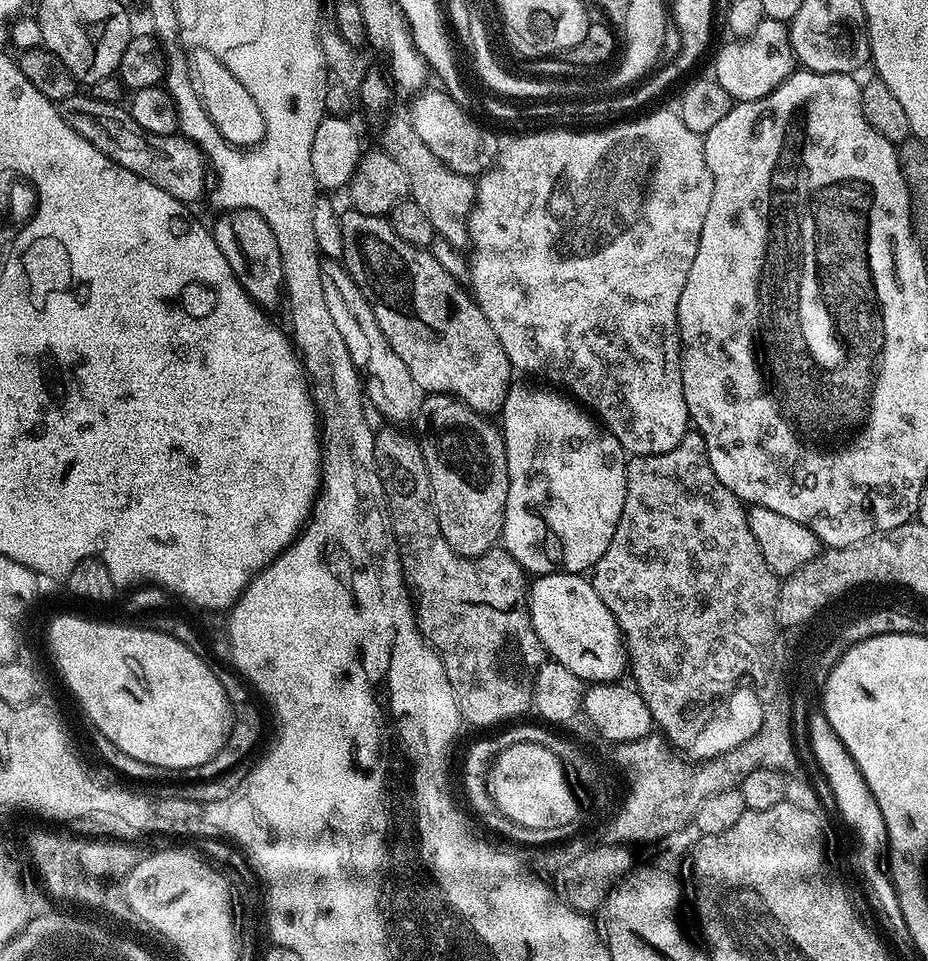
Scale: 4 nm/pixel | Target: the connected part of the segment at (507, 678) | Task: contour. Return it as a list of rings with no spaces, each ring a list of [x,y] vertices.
[[[384,426],[388,428],[379,429],[376,432],[376,441],[374,442],[374,454],[376,455],[376,473],[378,474],[378,478],[382,478],[382,490],[384,491],[384,503],[388,509],[388,522],[392,525],[392,537],[396,540],[396,545],[398,546],[398,554],[400,555],[400,561],[402,562],[402,570],[404,571],[404,583],[408,585],[408,591],[414,601],[414,607],[416,609],[416,624],[420,628],[420,633],[423,634],[424,639],[428,641],[429,644],[432,645],[433,650],[440,654],[440,661],[444,664],[444,673],[446,674],[446,678],[450,682],[450,686],[454,690],[454,698],[458,702],[458,710],[460,711],[461,717],[465,721],[468,720],[470,723],[473,724],[476,728],[488,728],[491,724],[500,724],[503,725],[505,722],[512,722],[515,721],[517,718],[515,716],[520,716],[523,714],[524,711],[531,709],[533,707],[533,688],[535,686],[536,680],[536,672],[539,671],[541,666],[546,661],[546,653],[544,650],[544,644],[538,638],[538,634],[534,630],[534,626],[532,625],[532,619],[530,618],[530,614],[528,613],[528,594],[530,591],[530,580],[529,577],[526,575],[523,566],[513,558],[511,554],[503,550],[493,550],[490,552],[483,552],[480,556],[460,556],[454,550],[450,550],[450,546],[446,542],[446,538],[442,538],[442,534],[440,533],[440,527],[436,524],[436,511],[432,508],[432,491],[430,490],[430,477],[428,477],[428,471],[426,470],[426,462],[422,458],[422,450],[420,449],[420,442],[419,439],[411,431],[403,432],[403,427],[400,426]]]

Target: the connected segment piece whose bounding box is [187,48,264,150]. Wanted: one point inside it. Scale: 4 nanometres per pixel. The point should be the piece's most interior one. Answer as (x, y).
(235, 117)

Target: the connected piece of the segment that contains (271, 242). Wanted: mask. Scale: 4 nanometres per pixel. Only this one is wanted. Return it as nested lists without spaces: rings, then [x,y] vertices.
[[[234,208],[219,213],[216,225],[210,231],[214,242],[218,242],[218,250],[222,250],[222,258],[230,262],[230,270],[238,278],[238,282],[246,290],[246,294],[255,304],[265,310],[281,307],[284,271],[282,270],[282,254],[278,250],[278,238],[274,238],[274,230],[270,230],[270,222],[249,208]]]

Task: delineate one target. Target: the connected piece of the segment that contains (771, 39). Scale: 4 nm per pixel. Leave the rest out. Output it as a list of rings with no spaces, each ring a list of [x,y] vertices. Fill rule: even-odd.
[[[765,18],[758,26],[758,30],[743,39],[731,41],[716,56],[716,72],[714,79],[730,94],[733,101],[757,100],[766,98],[786,78],[797,71],[796,52],[792,49],[788,24],[783,20],[769,20]]]

